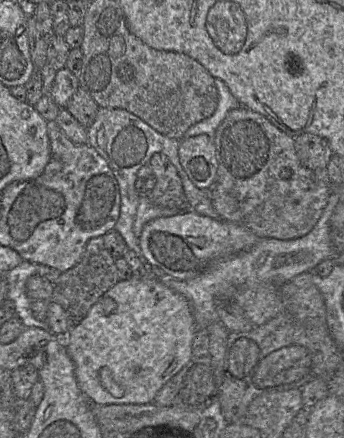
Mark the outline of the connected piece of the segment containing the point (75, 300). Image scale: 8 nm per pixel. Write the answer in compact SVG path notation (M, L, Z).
M95 237L86 244L79 263L60 274L60 277L54 283L51 301L58 303L65 310L72 328L86 317L90 308L98 302L104 293L120 281L121 278L115 266L115 260L106 250L103 237Z

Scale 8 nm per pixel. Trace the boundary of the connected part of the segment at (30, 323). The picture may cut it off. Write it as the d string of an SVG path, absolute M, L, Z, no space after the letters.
M23 261L12 270L2 274L8 285L7 299L15 305L16 316L25 328L49 330L46 322L38 321L31 311L31 300L26 294L26 282L29 277L37 275L37 265Z

